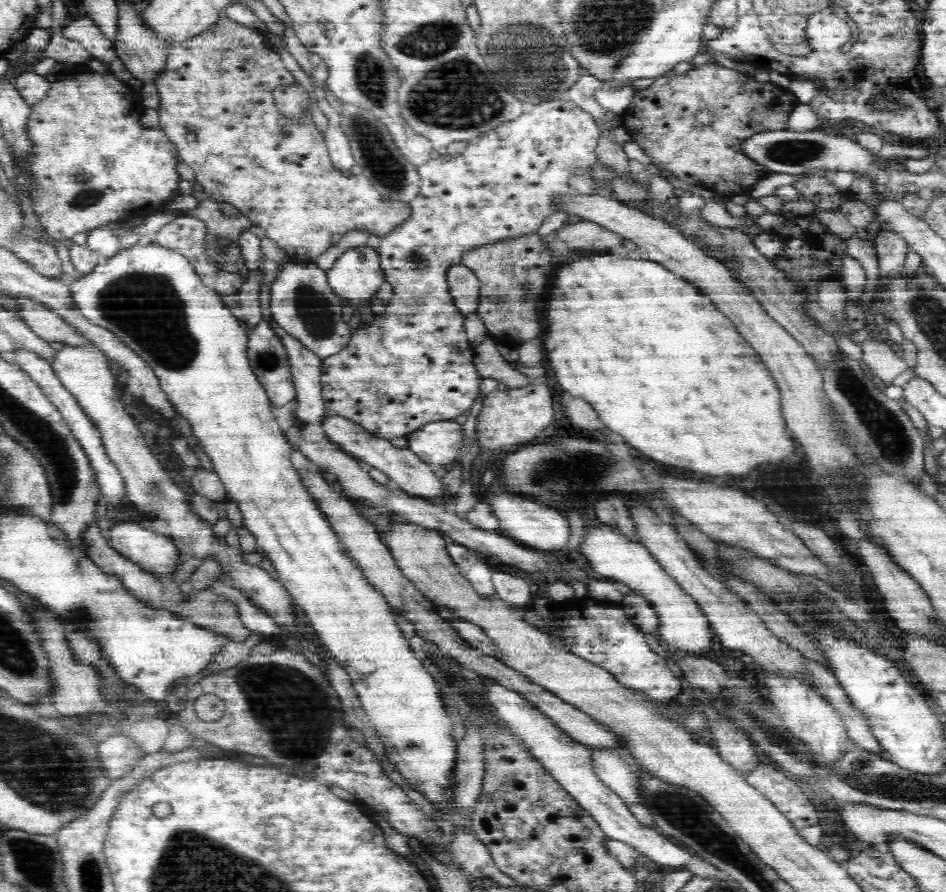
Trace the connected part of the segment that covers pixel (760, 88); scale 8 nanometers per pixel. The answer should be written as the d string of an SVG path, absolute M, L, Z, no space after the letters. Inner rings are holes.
M720 63L704 64L688 70L686 74L669 74L654 76L654 82L648 88L635 93L628 108L620 114L622 126L638 141L642 151L650 158L658 171L664 170L682 182L701 185L714 189L720 194L745 194L770 174L770 170L741 151L742 143L758 133L787 128L791 114L800 106L798 97L788 88L781 88L773 83L760 82L755 77L726 68ZM710 112L713 122L702 124L696 121L696 114Z

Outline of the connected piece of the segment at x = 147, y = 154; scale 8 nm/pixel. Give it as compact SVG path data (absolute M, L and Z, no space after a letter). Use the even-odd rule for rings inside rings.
M62 63L64 78L58 73L49 74L55 76L55 80L48 82L46 94L34 104L28 103L30 114L24 126L28 150L13 150L13 146L9 146L14 172L28 185L27 195L34 214L45 232L58 241L78 240L80 233L104 224L148 218L158 214L165 200L182 195L180 182L183 178L177 169L182 160L172 139L160 126L144 126L140 122L140 112L126 96L127 80L112 72L92 72L86 65L89 63ZM68 65L82 65L80 70L74 68L74 74L82 72L86 80L68 80Z

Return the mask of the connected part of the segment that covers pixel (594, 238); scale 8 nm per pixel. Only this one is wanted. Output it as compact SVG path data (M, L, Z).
M581 219L569 222L557 232L557 238L563 240L572 249L607 249L625 239L616 230L610 230L596 222Z

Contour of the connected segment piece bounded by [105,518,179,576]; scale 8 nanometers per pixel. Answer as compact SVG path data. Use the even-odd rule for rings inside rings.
M114 518L113 526L105 532L113 550L148 571L164 576L174 571L170 566L179 564L173 538L143 528L136 520L120 522Z

